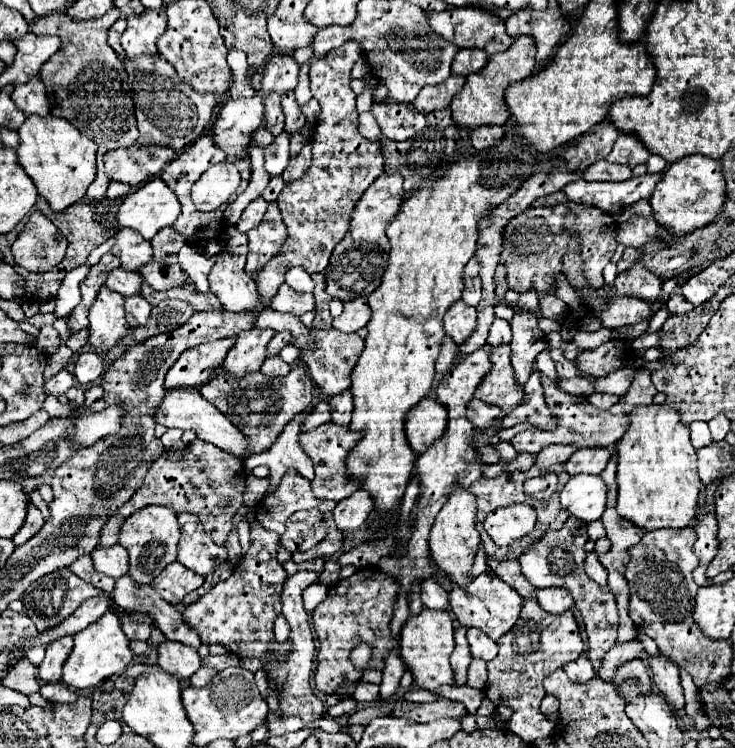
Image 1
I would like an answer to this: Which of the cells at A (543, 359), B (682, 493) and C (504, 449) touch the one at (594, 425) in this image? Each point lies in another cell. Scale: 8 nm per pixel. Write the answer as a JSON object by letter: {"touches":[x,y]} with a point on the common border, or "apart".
{"A":{"touches":[549,377]},"B":{"touches":[629,425]},"C":{"touches":[514,448]}}

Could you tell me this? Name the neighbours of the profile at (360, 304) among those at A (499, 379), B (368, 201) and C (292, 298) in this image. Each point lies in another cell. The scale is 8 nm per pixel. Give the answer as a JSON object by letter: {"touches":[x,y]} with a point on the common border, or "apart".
{"A":"apart","B":{"touches":[354,297]},"C":"apart"}

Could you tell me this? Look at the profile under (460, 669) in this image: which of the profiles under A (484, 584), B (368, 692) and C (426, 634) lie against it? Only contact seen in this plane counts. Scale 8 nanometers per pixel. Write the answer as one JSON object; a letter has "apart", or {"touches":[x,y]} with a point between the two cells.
{"A":{"touches":[461,623]},"B":"apart","C":{"touches":[450,658]}}

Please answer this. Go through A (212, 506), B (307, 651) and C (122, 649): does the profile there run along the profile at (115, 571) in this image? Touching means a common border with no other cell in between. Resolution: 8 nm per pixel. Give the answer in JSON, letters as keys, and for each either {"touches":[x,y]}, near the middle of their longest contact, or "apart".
{"A":{"touches":[107,547]},"B":"apart","C":"apart"}

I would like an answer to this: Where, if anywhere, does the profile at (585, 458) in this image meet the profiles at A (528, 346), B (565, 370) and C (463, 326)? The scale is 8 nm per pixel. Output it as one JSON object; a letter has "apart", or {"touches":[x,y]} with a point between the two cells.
{"A":"apart","B":"apart","C":"apart"}

